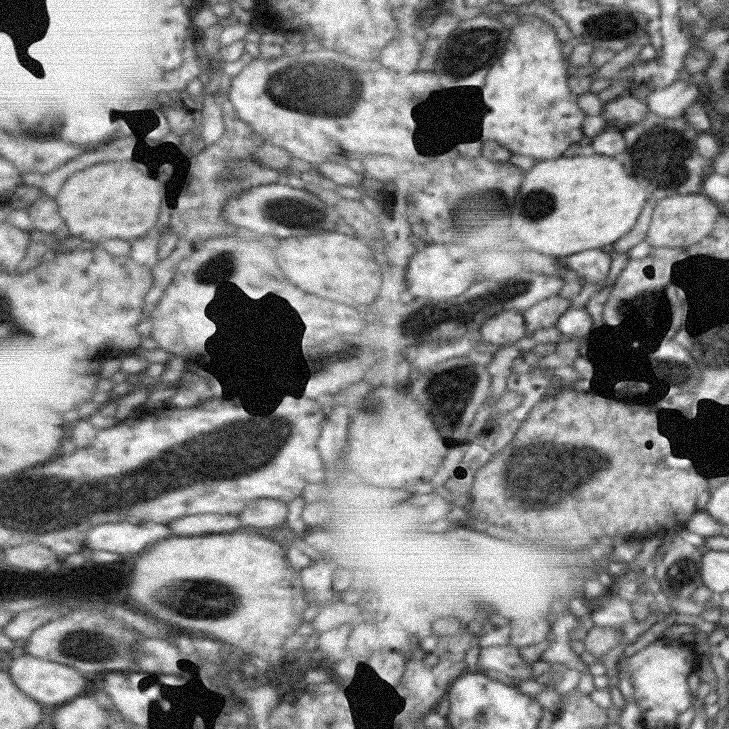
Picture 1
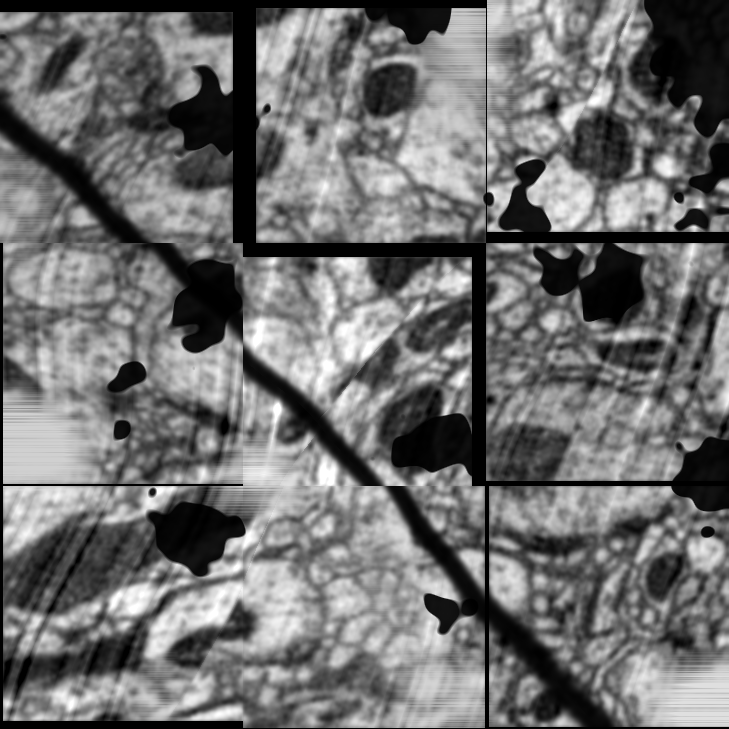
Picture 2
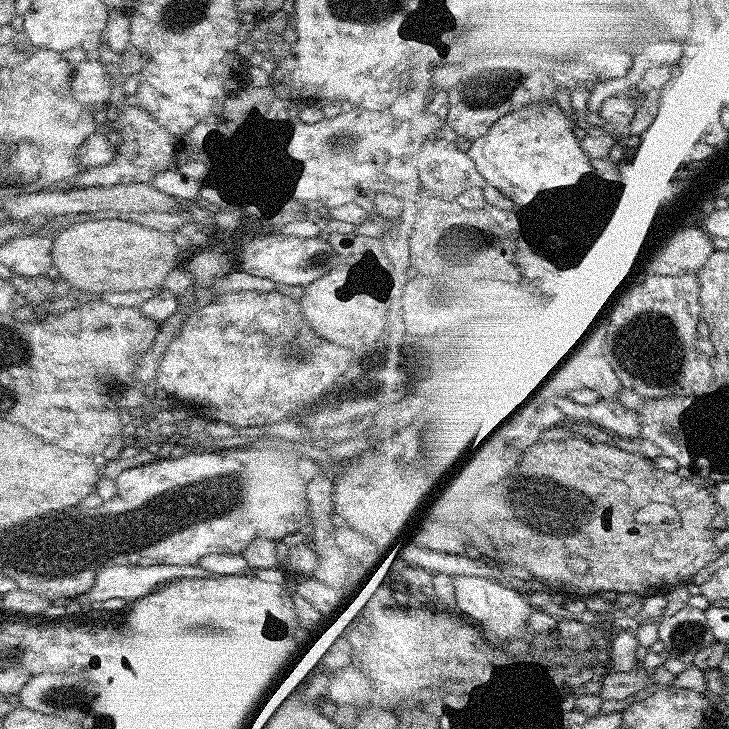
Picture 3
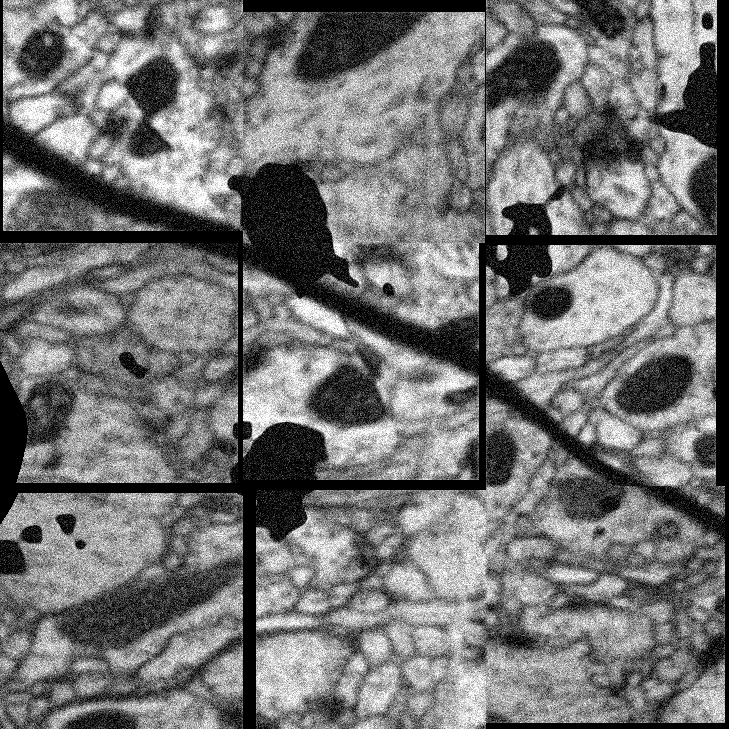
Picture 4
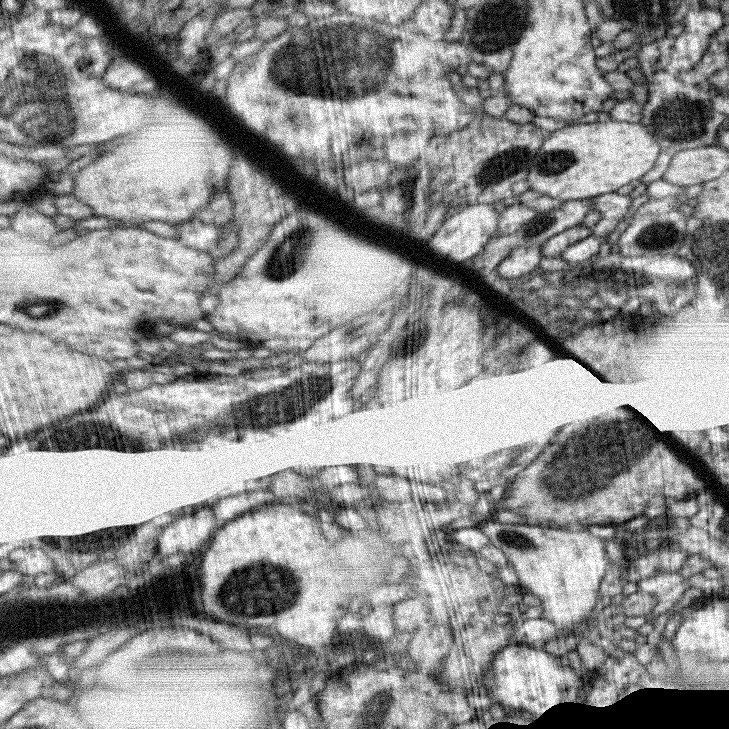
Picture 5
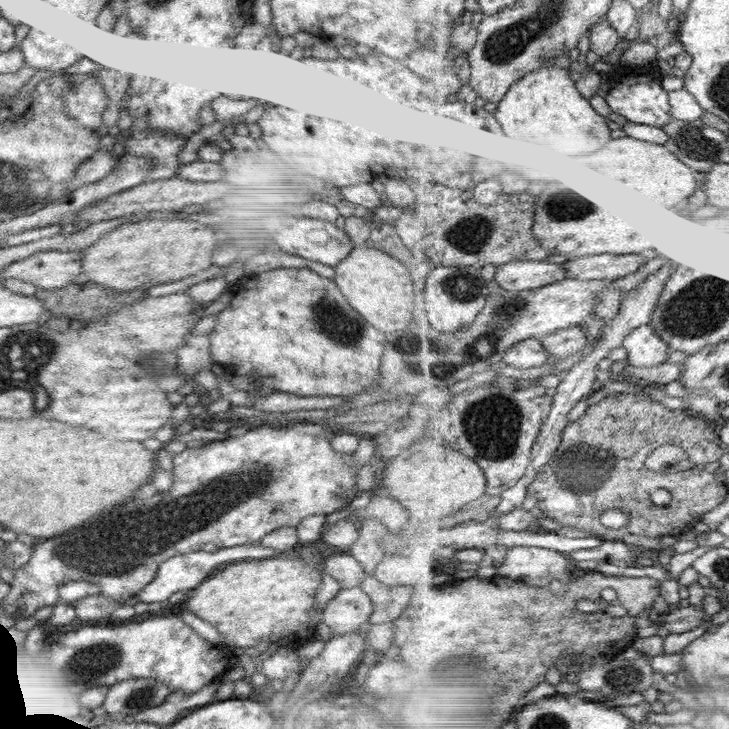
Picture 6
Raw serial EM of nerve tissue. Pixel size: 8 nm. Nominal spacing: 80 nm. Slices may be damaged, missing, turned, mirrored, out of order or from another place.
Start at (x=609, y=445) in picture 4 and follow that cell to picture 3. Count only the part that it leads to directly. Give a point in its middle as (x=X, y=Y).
(x=601, y=376)

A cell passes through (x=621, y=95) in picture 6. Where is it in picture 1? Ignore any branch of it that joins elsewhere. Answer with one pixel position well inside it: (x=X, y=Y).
(x=622, y=112)

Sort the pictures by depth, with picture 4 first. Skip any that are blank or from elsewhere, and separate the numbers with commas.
4, 6, 3, 2, 1, 5

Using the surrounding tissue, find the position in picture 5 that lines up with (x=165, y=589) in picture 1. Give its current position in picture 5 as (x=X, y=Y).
(x=223, y=588)

